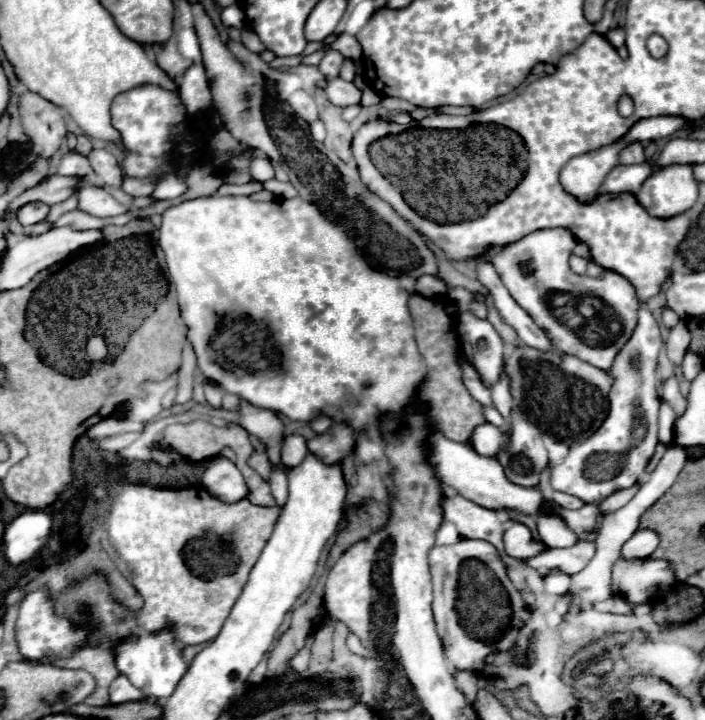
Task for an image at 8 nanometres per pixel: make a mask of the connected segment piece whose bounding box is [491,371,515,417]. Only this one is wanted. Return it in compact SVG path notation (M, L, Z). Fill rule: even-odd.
M505 371L501 373L499 381L493 385L491 391L493 391L493 403L499 409L499 413L503 413L503 417L505 417L505 413L511 413L515 403L513 403L513 397L509 393L509 375Z

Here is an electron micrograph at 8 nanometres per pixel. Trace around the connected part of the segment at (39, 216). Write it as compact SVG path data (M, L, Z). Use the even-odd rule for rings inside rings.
M39 201L37 203L27 203L17 211L17 219L25 227L45 221L47 215L49 215L49 205L47 203L39 203Z

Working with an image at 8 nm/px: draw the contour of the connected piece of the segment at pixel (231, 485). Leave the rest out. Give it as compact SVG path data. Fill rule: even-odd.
M215 457L201 475L201 485L223 503L237 503L249 495L241 471L227 457ZM221 459L221 461L219 461Z

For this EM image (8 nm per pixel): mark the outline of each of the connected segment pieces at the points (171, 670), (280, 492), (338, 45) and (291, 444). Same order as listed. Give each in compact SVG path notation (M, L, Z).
M169 631L149 637L127 637L125 641L119 641L115 645L115 663L117 669L123 675L127 675L127 679L137 689L143 691L145 697L153 697L153 699L169 697L189 667L189 663L181 655L181 647L175 643L173 633Z
M273 471L269 483L271 483L271 493L275 497L275 505L283 507L287 501L287 475L283 471Z
M347 33L339 35L339 37L337 37L337 41L335 41L335 43L331 43L329 47L339 49L345 57L355 59L355 61L359 61L359 59L361 59L361 55L363 55L363 49L361 49L359 41L357 41L353 35L347 35Z
M287 435L285 443L283 443L283 451L281 451L281 465L285 469L291 469L295 465L299 465L303 461L303 457L307 455L307 441L301 435Z

